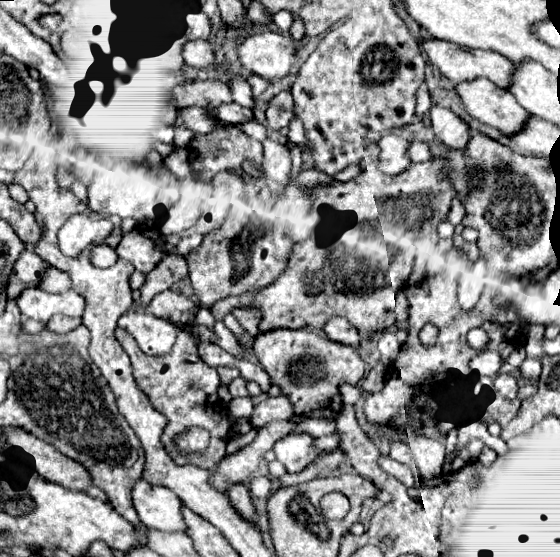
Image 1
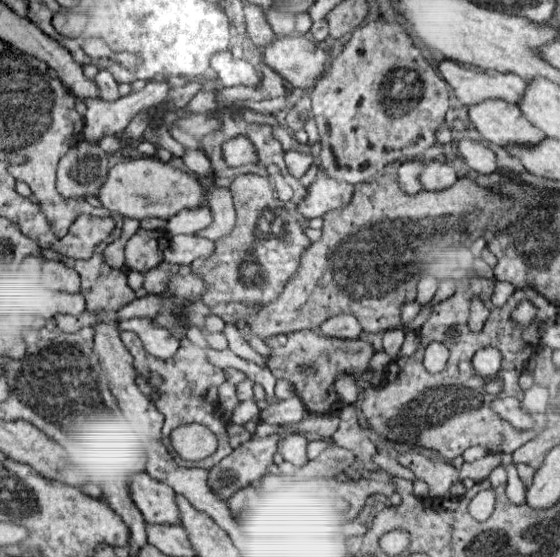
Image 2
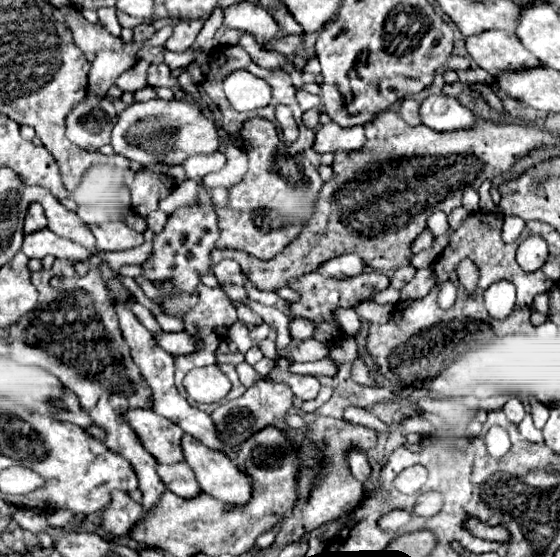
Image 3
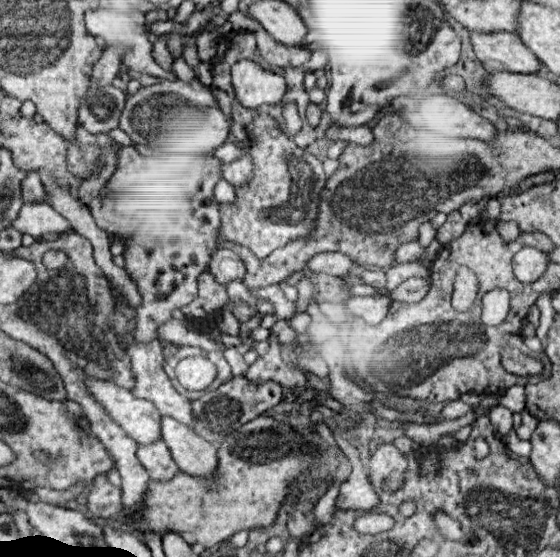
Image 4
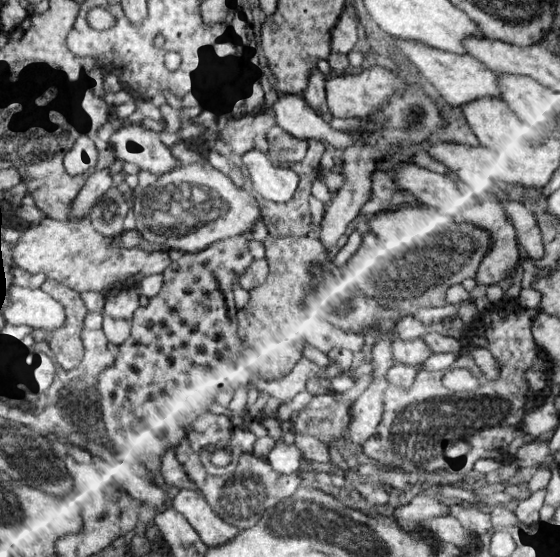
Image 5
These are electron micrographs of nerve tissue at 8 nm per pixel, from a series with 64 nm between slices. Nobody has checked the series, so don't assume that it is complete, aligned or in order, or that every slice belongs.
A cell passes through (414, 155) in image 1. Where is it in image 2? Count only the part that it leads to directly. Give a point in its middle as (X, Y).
(437, 175)

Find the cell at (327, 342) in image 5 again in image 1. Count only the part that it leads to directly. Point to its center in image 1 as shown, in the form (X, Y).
(339, 330)

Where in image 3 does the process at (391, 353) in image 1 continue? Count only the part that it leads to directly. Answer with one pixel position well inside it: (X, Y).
(406, 272)

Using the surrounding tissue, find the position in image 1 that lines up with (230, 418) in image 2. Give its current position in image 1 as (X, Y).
(225, 418)

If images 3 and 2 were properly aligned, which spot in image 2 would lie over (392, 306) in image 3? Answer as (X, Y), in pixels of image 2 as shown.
(381, 367)

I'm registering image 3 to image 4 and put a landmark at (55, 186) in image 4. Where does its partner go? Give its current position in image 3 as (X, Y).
(54, 207)

